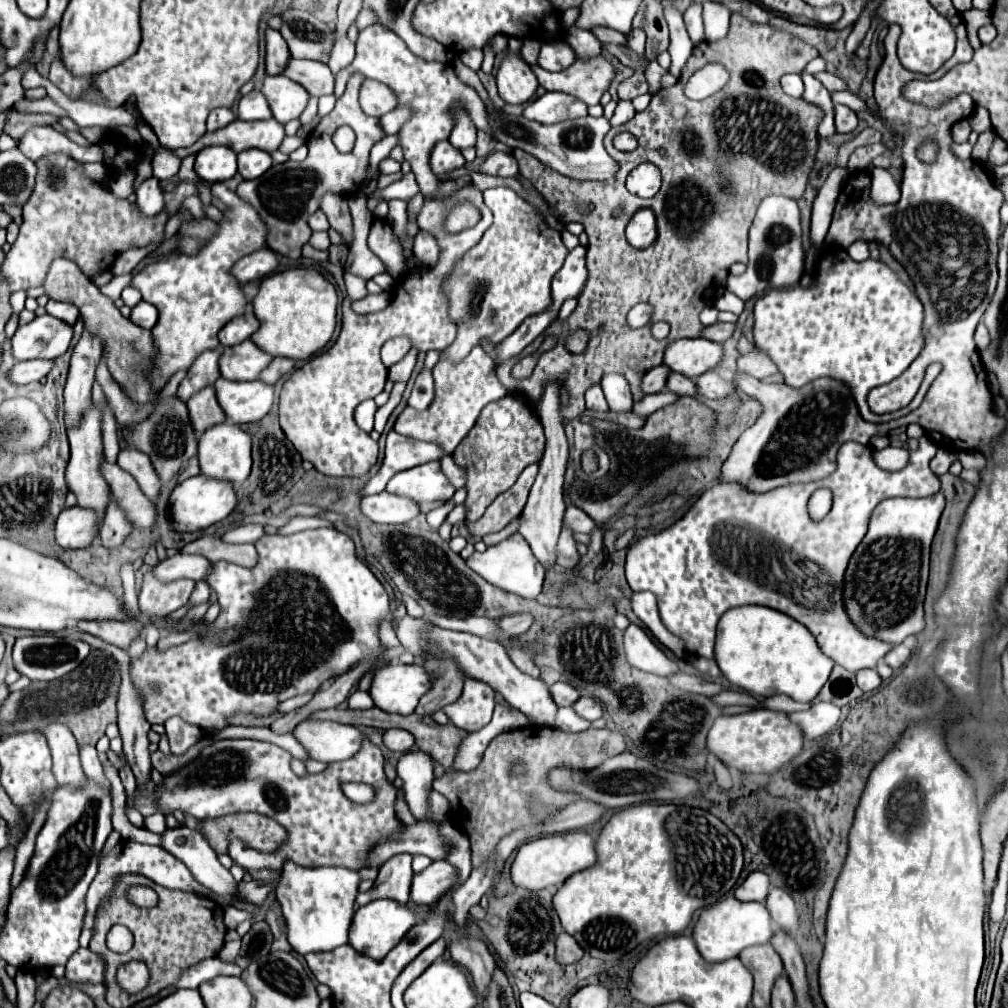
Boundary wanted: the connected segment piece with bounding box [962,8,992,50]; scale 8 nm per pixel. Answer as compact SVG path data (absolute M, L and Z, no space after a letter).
M972 8L962 13L962 19L965 26L967 26L967 38L969 38L969 42L971 42L971 48L977 50L977 48L981 46L981 42L979 42L979 38L977 38L977 30L982 26L988 25L989 23L991 24L991 13L989 11Z

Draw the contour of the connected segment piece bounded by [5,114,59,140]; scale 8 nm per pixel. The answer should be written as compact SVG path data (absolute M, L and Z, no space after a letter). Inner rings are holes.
M9 114L5 132L13 140L19 140L31 126L49 126L49 124L53 126L57 122L59 122L59 118L53 114Z

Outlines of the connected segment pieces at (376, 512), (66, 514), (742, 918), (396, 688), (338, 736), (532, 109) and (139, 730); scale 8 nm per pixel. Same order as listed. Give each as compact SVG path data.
M381 492L361 500L361 512L379 524L405 524L419 516L419 504L411 498Z
M81 506L63 508L55 526L55 542L61 548L89 548L95 538L95 510L83 510Z
M733 896L701 910L695 926L693 926L693 940L697 944L699 954L707 962L723 962L735 958L743 948L765 944L771 940L773 922L771 916L761 902L739 902Z
M385 664L373 672L369 694L375 706L389 714L415 712L419 698L431 688L429 676L419 664Z
M299 722L293 730L297 742L307 750L309 758L319 762L339 762L351 758L365 738L355 726L339 722Z
M545 92L541 98L527 104L523 116L529 120L537 120L541 124L555 124L587 116L587 106L571 94Z
M79 634L81 640L85 640L91 648L103 648L107 650L119 664L121 664L121 674L123 674L123 682L119 688L119 698L117 698L117 710L119 710L119 732L121 732L121 740L123 740L123 752L125 752L125 760L131 766L135 778L137 778L137 788L143 788L147 784L147 780L151 778L151 760L149 760L149 740L147 740L147 732L151 728L151 724L147 724L145 716L143 716L143 702L141 696L137 694L135 686L131 684L129 678L129 654L125 650L119 650L115 646L105 644L103 640L91 636L91 634Z

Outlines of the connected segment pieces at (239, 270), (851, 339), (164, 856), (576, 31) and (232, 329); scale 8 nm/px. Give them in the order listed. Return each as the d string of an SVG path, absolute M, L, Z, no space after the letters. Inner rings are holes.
M263 248L263 250L257 250L255 254L249 254L247 258L241 258L239 262L235 262L235 270L231 270L231 274L235 274L235 278L239 278L239 282L245 284L249 280L265 278L275 268L277 268L275 254L267 248Z
M827 246L821 252L821 260L817 264L817 282L811 284L811 288L779 288L779 290L769 290L755 302L755 344L759 350L763 350L779 368L779 372L785 376L785 384L793 388L801 388L807 382L813 382L821 376L831 376L835 380L845 382L853 398L859 406L859 412L865 420L869 422L889 422L899 416L905 416L913 412L925 392L929 390L933 378L939 374L941 368L929 368L925 374L925 380L917 392L917 396L911 400L907 408L901 408L891 414L875 414L867 406L867 394L871 388L881 386L897 378L897 374L903 374L907 366L917 358L917 354L923 348L923 334L921 334L921 324L923 324L923 304L921 300L911 292L909 286L905 286L897 274L885 266L879 260L863 260L855 262L849 258L849 254L843 248L837 246Z
M121 840L121 844L118 843L107 856L101 858L99 872L97 872L95 880L91 882L91 886L89 886L89 892L87 892L87 916L85 916L85 926L83 926L83 932L81 932L81 946L83 948L89 946L99 906L107 900L107 892L113 890L113 884L123 874L143 874L149 880L153 880L155 884L159 884L159 886L173 888L173 890L183 890L183 892L193 892L197 896L209 897L211 893L203 884L195 882L195 876L191 872L187 872L187 866L183 866L183 862L179 862L175 856L171 856L162 847Z
M571 28L567 34L567 42L575 50L577 56L597 56L601 54L601 42L591 30L581 30L581 28Z
M247 310L247 314L241 314L239 318L233 318L231 322L227 322L227 326L223 326L223 330L219 332L219 342L223 346L235 346L251 338L251 334L257 328L259 328L259 320L255 318L253 310Z

